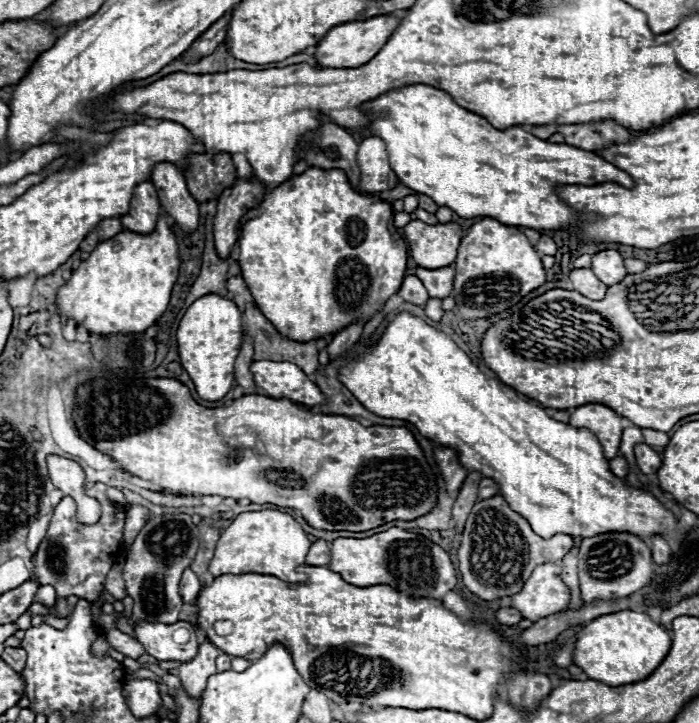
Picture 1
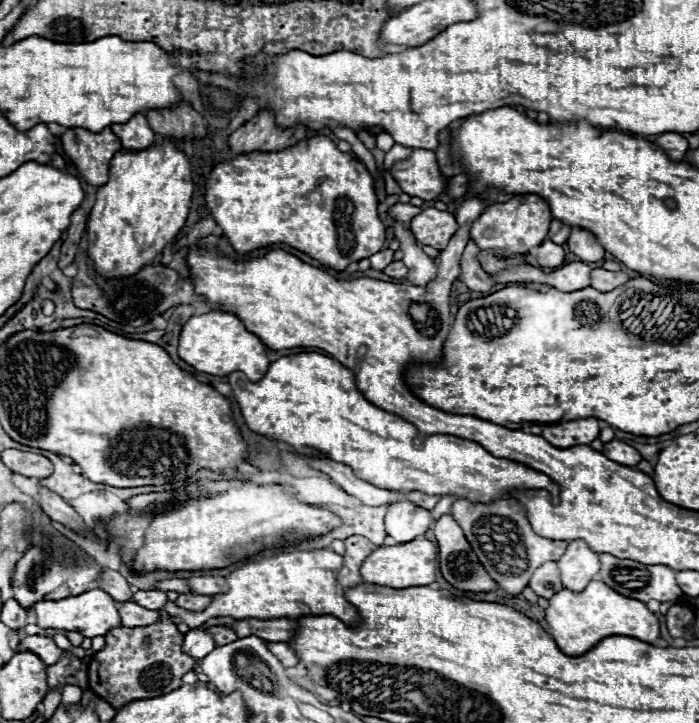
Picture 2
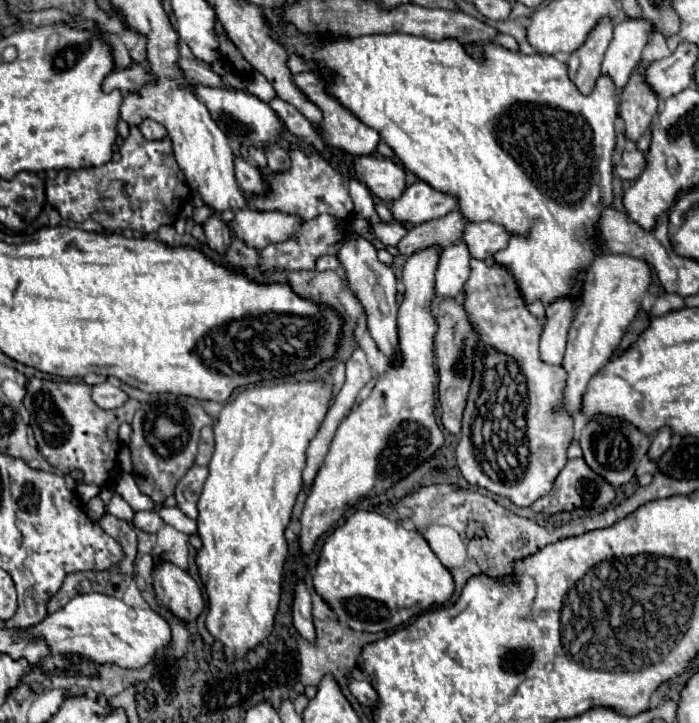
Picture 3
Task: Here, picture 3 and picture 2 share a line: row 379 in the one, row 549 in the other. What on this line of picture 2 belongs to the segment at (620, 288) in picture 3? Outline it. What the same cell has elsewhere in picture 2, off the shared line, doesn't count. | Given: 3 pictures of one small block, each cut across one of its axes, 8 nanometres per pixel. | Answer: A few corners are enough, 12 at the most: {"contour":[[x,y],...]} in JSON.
{"contour":[[572,540],[558,560],[562,584],[584,590],[600,570],[598,554]]}

